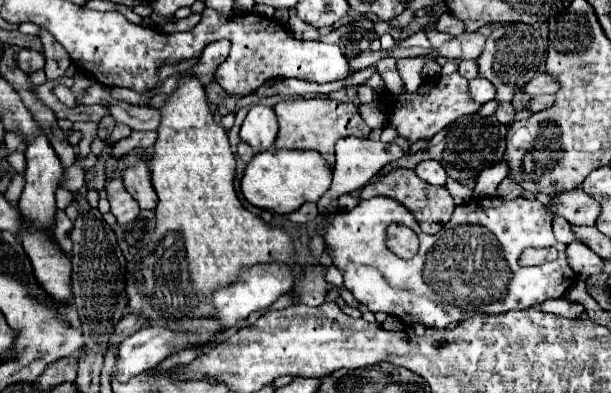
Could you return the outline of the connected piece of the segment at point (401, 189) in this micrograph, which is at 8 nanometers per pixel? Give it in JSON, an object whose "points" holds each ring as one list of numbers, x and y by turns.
{"points":[[405,168,395,170,383,178,373,178,367,186,363,186,361,198,375,198,375,196,387,196,387,198,401,202,415,216,415,220,427,234,435,234,437,230,441,230,441,226,445,226,449,222,449,218,455,210,453,196,449,194,449,190,445,186,431,186,431,184,423,182,415,174,415,170,405,170]]}

